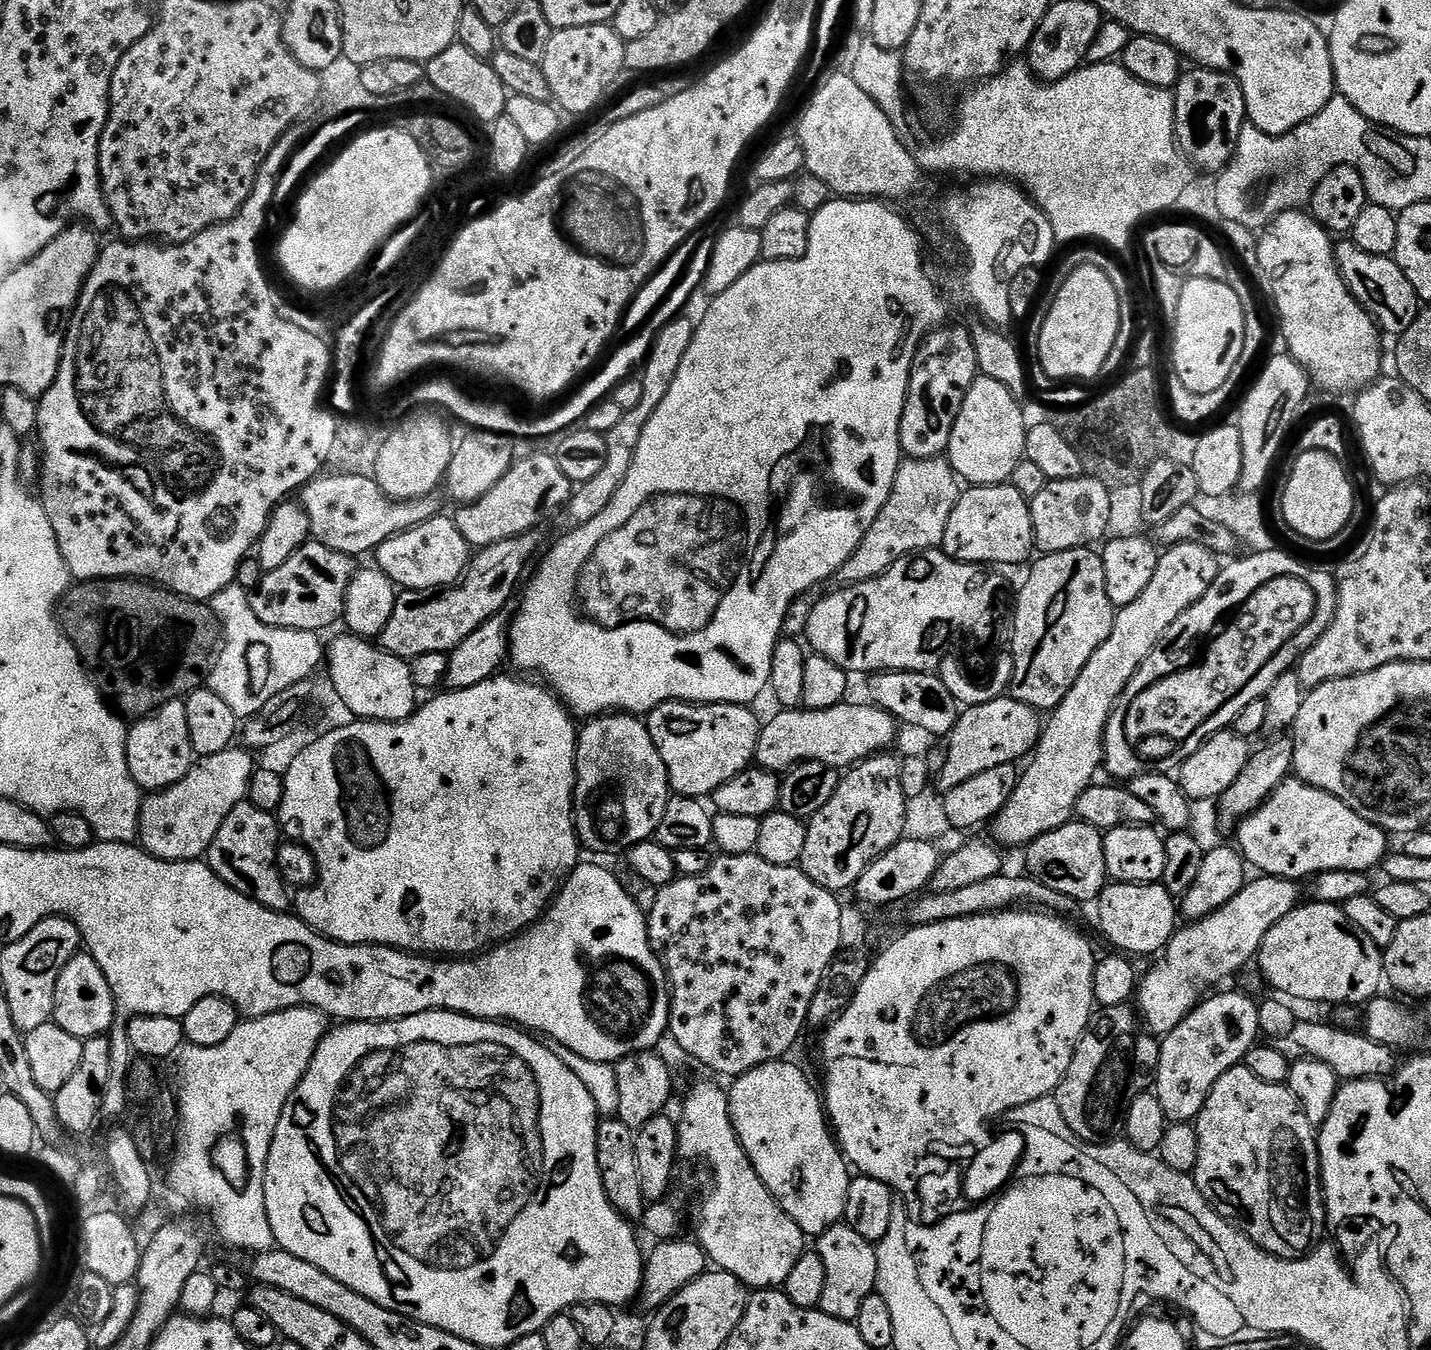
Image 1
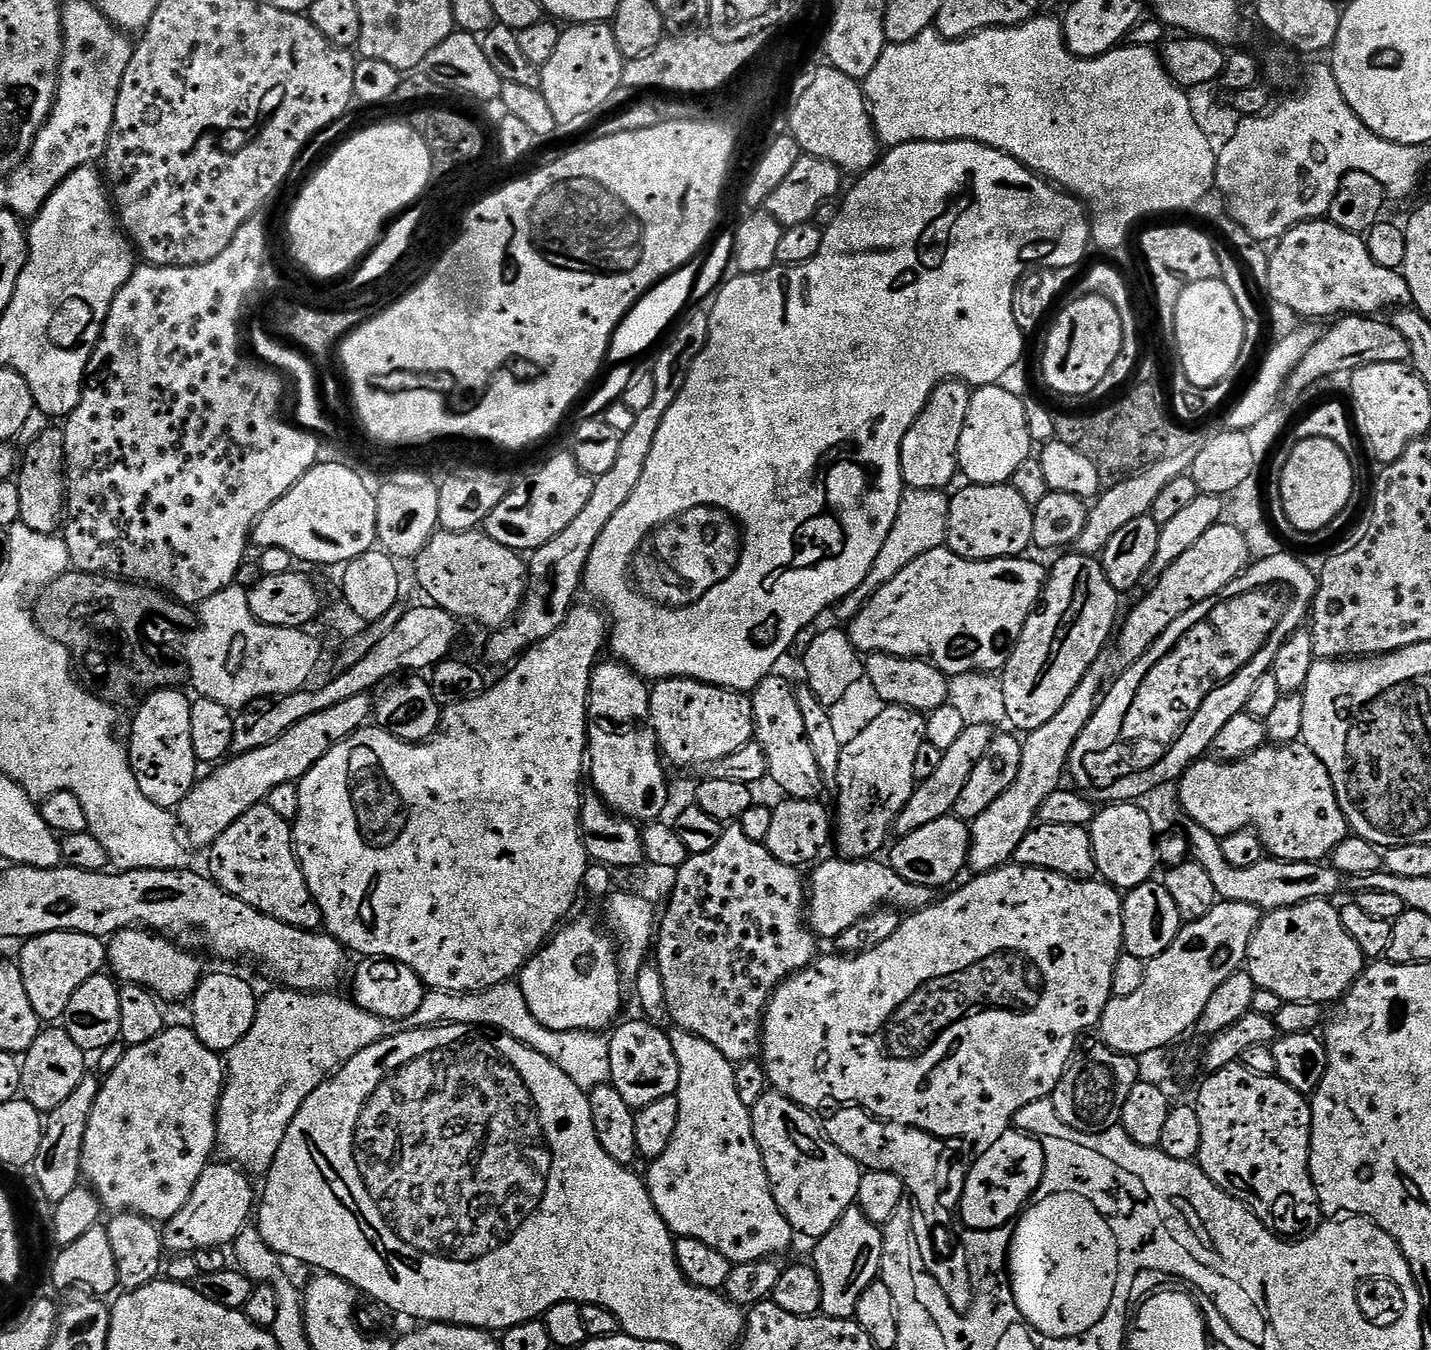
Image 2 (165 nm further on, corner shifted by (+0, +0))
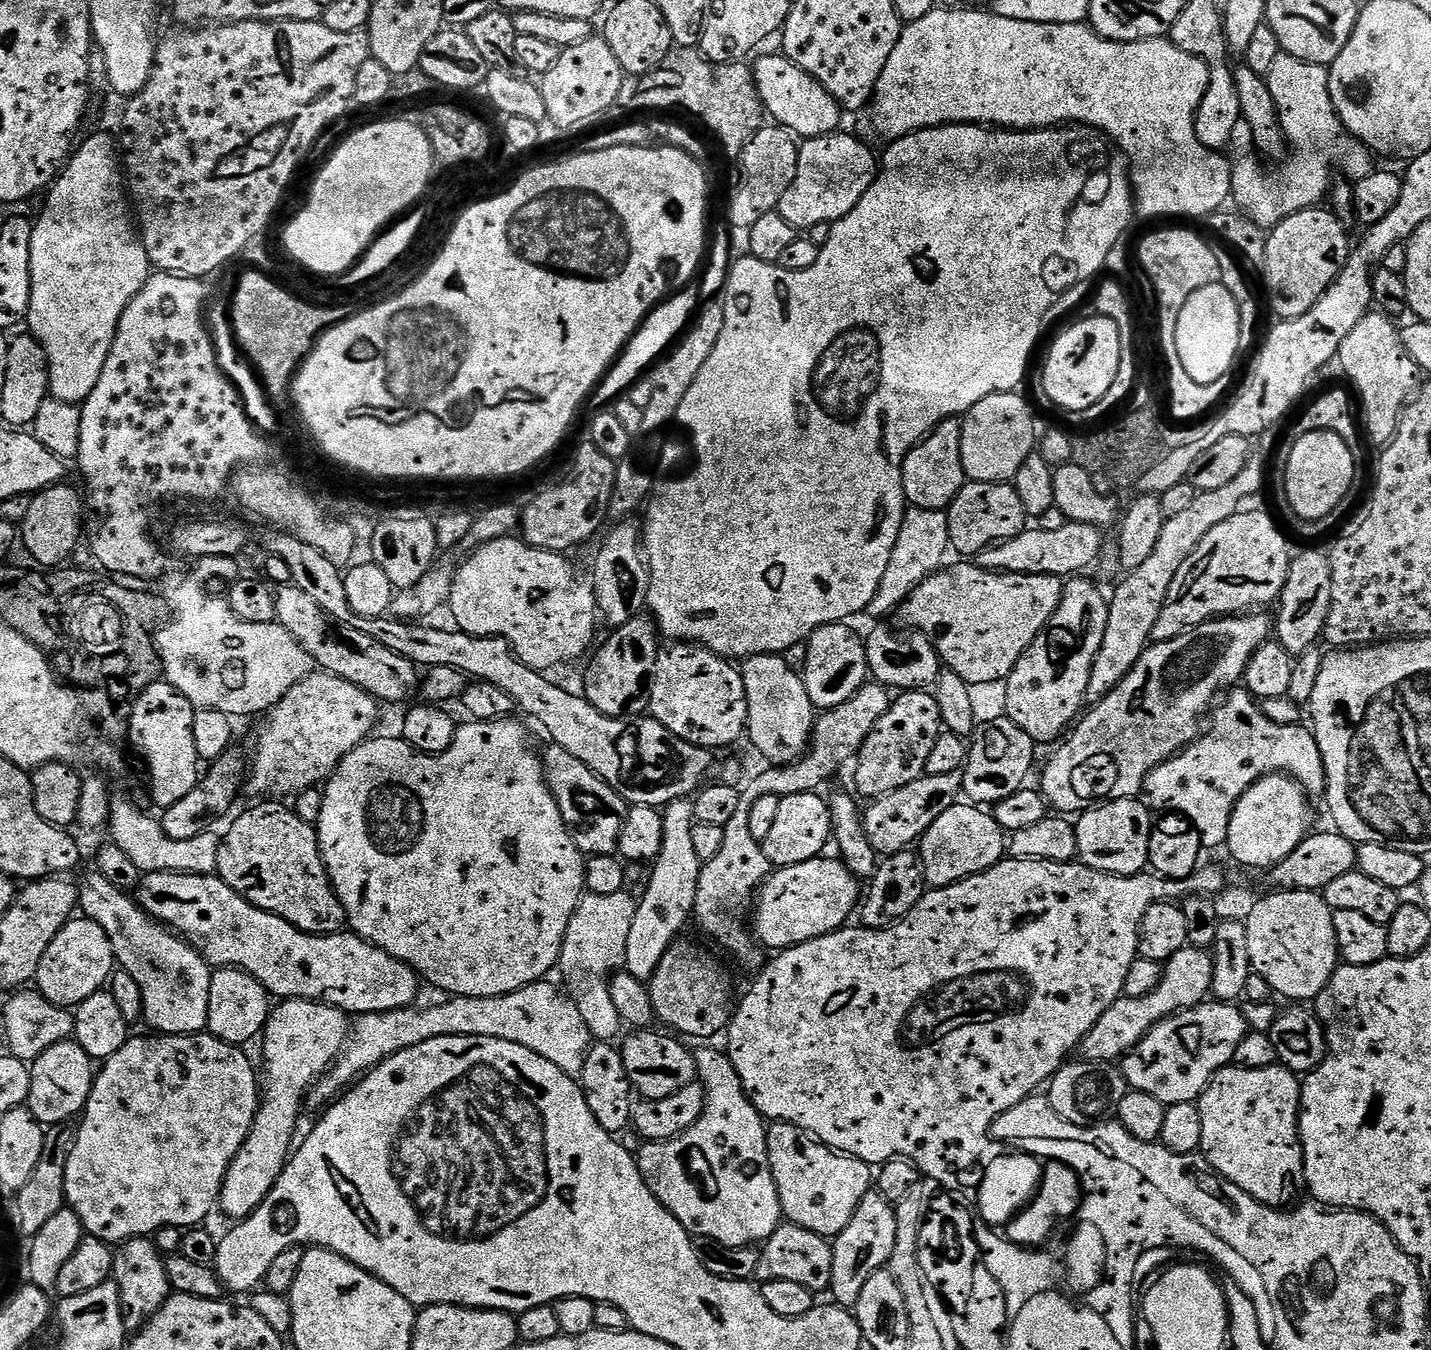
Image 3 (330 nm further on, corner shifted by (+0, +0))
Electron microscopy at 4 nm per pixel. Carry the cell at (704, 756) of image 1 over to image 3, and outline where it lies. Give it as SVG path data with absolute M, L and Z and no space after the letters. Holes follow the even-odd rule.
M683 640L661 643L656 650L652 680L648 683L648 712L658 722L662 722L662 726L666 726L670 734L694 746L709 750L730 747L739 736L745 735L748 727L748 703L744 678L741 669L737 665L735 668L732 664L735 663L731 659L718 656L700 644Z

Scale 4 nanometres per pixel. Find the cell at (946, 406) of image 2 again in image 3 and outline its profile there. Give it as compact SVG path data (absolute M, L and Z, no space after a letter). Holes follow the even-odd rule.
M959 419L943 420L908 451L902 462L902 490L905 501L911 507L943 512L964 489L966 477L962 466L963 429L963 423Z

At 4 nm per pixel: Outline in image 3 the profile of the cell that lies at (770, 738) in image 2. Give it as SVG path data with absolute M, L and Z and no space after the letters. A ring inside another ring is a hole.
M780 654L750 656L742 664L748 703L746 736L772 766L793 764L808 751L818 715L810 702L810 694L806 694L803 675L797 669L795 672L784 659Z

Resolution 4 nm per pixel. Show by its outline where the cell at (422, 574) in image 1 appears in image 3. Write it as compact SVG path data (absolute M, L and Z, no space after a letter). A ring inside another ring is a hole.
M512 536L481 544L456 571L447 602L456 619L455 627L471 636L499 636L527 668L534 668L537 672L547 673L548 668L578 659L584 651L587 653L593 647L598 609L596 590L591 579L587 575L576 576L568 559L567 555L535 548L525 544L523 539Z

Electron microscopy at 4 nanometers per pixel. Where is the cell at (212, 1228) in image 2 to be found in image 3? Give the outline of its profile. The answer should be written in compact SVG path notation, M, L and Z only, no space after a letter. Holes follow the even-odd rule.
M280 1000L279 1003L269 1011L268 1020L264 1023L264 1031L262 1033L262 1041L264 1040L264 1072L262 1068L262 1099L260 1107L256 1110L256 1117L252 1123L250 1134L246 1138L246 1142L242 1142L242 1146L238 1150L238 1154L234 1158L234 1162L230 1162L230 1166L226 1170L226 1178L222 1182L222 1190L220 1191L219 1211L224 1211L229 1216L229 1221L239 1222L245 1220L257 1206L270 1194L270 1190L274 1190L274 1186L278 1182L278 1178L282 1174L282 1170L288 1164L288 1158L294 1148L294 1140L292 1144L292 1135L296 1132L296 1123L300 1120L300 1099L305 1099L306 1093L311 1089L312 1085L336 1063L340 1053L344 1050L344 1045L350 1035L350 1016L349 1013L343 1012L340 1008L332 1008L329 1004L319 1004L316 1000Z

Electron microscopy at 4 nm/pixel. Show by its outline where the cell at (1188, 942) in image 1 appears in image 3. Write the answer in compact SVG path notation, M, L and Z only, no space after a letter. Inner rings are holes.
M1185 946L1178 950L1164 964L1164 976L1154 991L1142 998L1121 998L1115 1000L1094 1022L1092 1029L1084 1035L1078 1045L1078 1052L1085 1060L1097 1062L1116 1062L1128 1055L1132 1047L1155 1026L1159 1020L1175 1012L1185 1012L1197 1004L1205 1003L1212 990L1212 953L1211 951ZM1205 995L1205 996L1204 996Z

